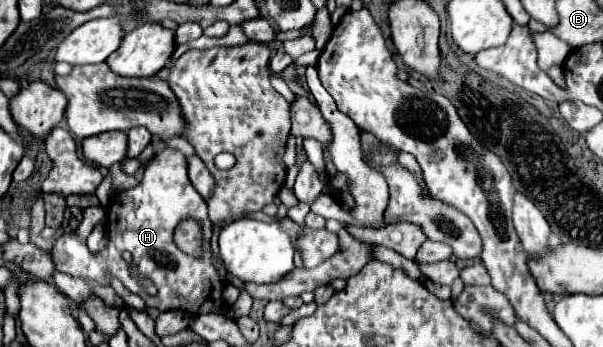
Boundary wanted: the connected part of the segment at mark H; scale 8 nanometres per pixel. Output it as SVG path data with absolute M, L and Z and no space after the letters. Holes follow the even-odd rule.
M164 149L158 155L154 155L144 171L142 181L128 189L120 191L112 197L112 203L108 207L108 243L100 253L90 255L90 249L84 239L78 237L76 231L66 233L60 237L54 245L54 263L56 269L78 277L86 281L94 281L98 285L108 287L110 277L118 279L128 291L140 295L148 307L158 309L160 313L164 311L186 311L192 315L208 315L208 313L218 313L226 301L224 301L224 283L214 267L212 253L206 253L202 259L190 257L182 253L174 241L174 229L176 225L184 219L192 217L202 223L204 235L212 233L212 221L208 221L208 211L206 211L206 201L196 193L192 187L188 173L186 173L186 157L180 151L174 149ZM124 255L132 257L132 263L124 259ZM130 267L138 269L138 275L150 279L158 295L150 297L140 281L130 273Z

